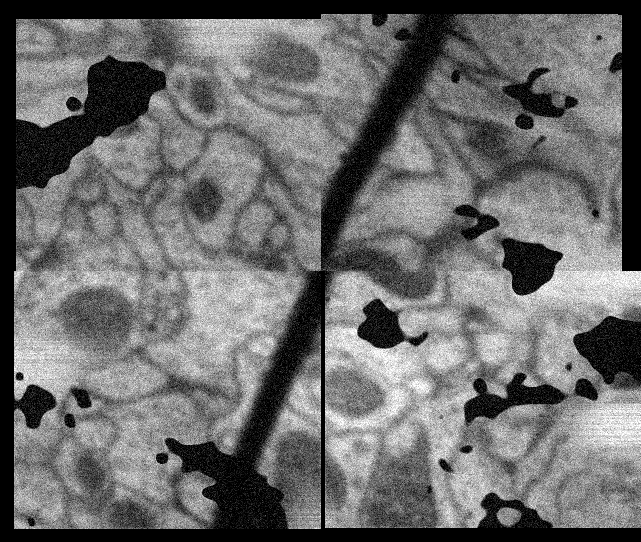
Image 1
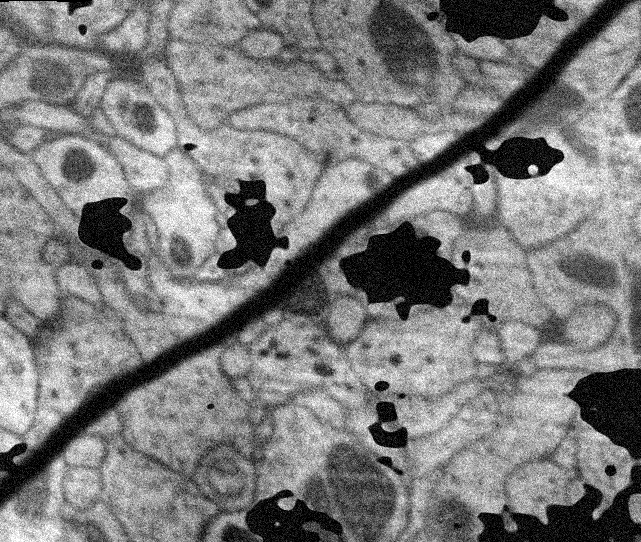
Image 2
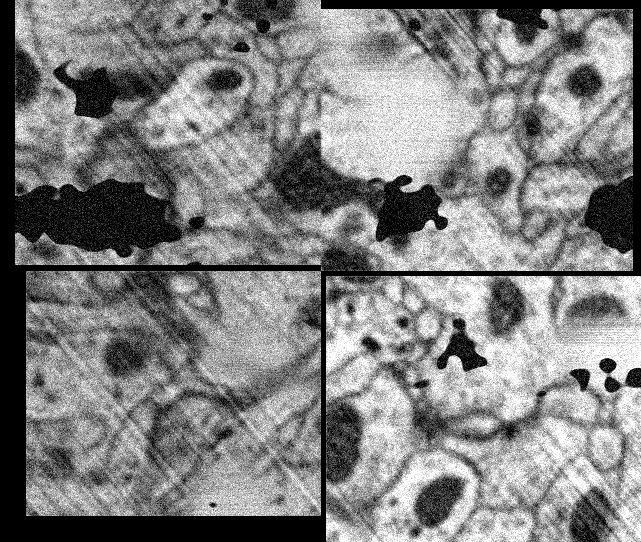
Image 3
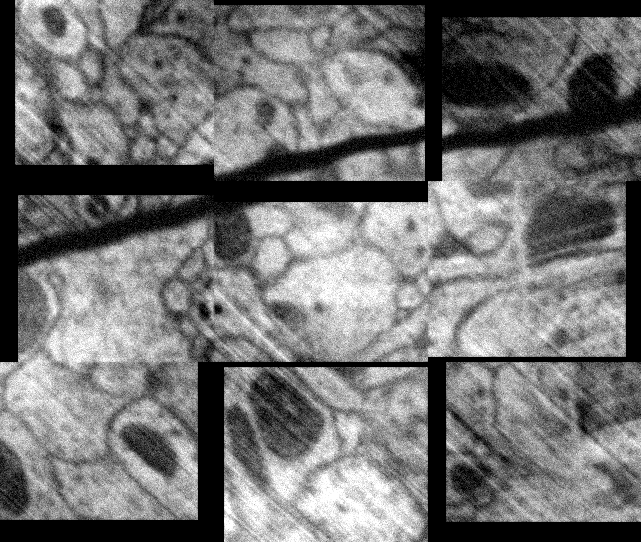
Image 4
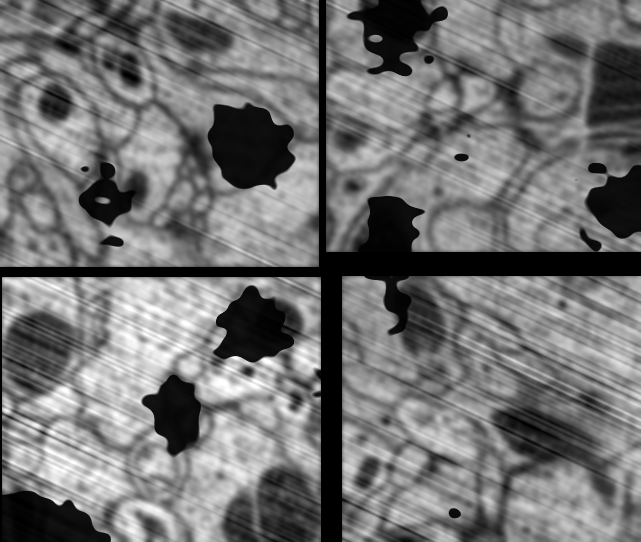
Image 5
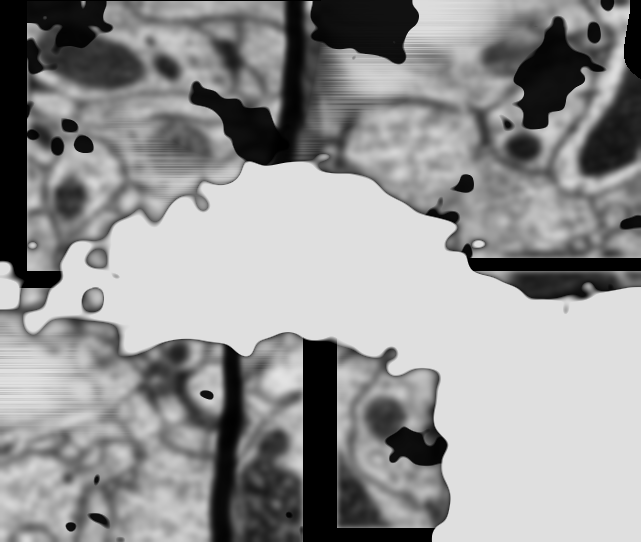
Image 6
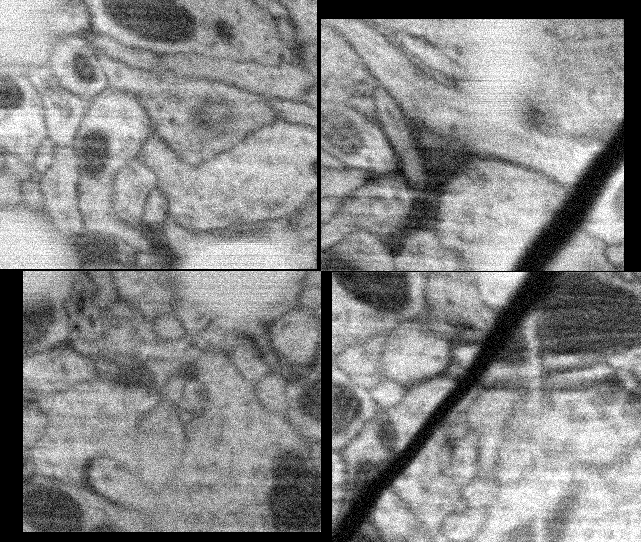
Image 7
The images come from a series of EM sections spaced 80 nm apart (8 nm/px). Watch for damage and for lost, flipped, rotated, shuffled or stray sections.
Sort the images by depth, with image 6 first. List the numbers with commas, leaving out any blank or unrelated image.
6, 7, 1, 5, 2, 4, 3

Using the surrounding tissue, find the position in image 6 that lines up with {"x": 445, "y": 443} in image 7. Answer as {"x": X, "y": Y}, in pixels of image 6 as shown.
{"x": 428, "y": 433}

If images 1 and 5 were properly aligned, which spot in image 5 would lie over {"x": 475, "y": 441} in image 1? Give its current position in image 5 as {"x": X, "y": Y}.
{"x": 455, "y": 179}

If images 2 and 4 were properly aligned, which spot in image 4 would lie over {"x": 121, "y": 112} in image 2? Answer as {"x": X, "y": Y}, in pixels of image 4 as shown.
{"x": 34, "y": 20}

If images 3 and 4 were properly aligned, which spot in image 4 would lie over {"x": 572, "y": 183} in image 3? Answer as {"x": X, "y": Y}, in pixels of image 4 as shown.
{"x": 26, "y": 218}

